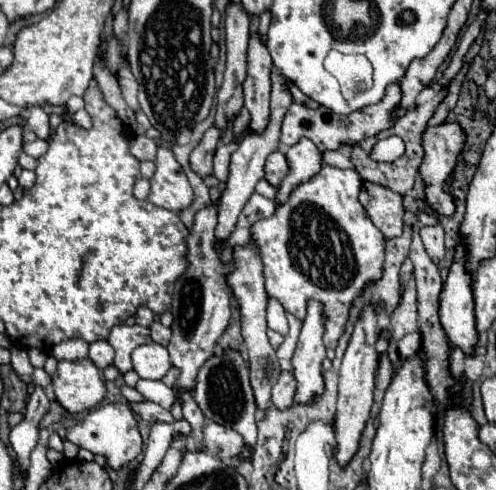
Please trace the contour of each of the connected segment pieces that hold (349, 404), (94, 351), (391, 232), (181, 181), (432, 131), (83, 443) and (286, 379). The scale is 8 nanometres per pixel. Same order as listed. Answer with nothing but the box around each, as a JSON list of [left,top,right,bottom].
[[334,308,378,468],[90,340,114,368],[360,182,404,240],[148,146,194,212],[420,122,466,216],[66,404,142,470],[270,370,296,410]]

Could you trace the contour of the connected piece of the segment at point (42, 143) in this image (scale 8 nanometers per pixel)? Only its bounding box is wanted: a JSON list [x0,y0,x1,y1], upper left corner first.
[28,140,48,158]

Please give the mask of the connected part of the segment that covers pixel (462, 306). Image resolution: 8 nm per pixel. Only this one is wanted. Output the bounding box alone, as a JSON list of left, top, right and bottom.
[440,246,476,356]

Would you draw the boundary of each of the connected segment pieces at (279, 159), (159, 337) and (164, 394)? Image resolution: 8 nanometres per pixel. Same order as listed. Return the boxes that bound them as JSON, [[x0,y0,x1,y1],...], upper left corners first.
[[266,150,288,186],[150,322,172,346],[136,380,176,408]]

